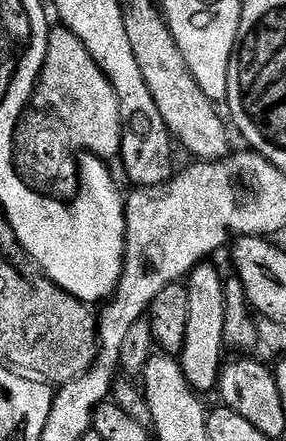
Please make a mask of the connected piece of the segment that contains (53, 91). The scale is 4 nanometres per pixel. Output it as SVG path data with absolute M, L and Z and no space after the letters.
M57 24L49 31L49 47L45 56L45 77L41 82L41 106L43 114L56 122L63 118L61 124L67 131L67 138L78 151L95 155L100 160L116 159L121 152L121 109L117 104L111 84L105 74L95 64L91 55L83 48L81 41L66 26Z

